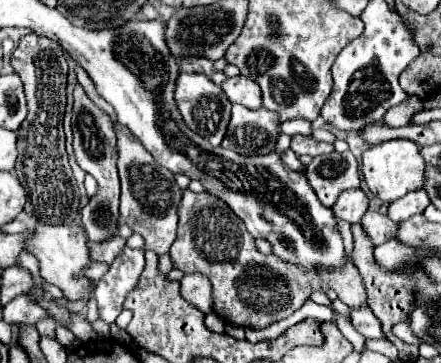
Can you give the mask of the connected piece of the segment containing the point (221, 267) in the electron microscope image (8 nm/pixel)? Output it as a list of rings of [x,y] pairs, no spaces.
[[[186,188],[178,216],[178,238],[170,248],[174,268],[188,274],[202,272],[210,278],[214,312],[226,324],[264,328],[274,320],[290,316],[304,304],[304,300],[310,298],[312,290],[326,292],[328,288],[334,288],[338,299],[351,309],[367,306],[366,286],[362,284],[358,268],[350,260],[346,260],[346,268],[334,268],[334,272],[322,272],[322,268],[306,272],[304,268],[298,268],[298,264],[278,260],[274,254],[264,256],[256,250],[254,238],[246,232],[242,220],[230,212],[230,206],[222,204],[222,200],[208,192],[196,194]]]

